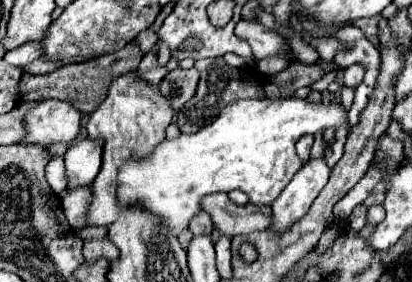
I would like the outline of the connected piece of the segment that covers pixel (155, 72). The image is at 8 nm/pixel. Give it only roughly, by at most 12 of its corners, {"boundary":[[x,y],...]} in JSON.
{"boundary":[[158,45],[142,59],[138,75],[158,85],[168,69],[158,65]]}

